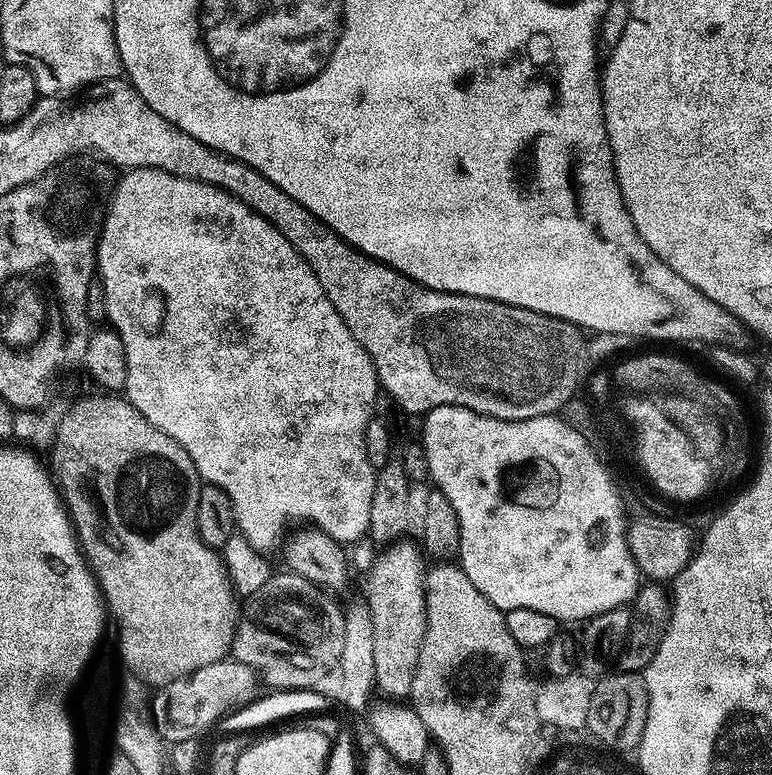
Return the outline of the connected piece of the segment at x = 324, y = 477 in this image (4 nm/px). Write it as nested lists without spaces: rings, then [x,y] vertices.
[[[133,168],[125,171],[121,176],[124,177],[117,182],[116,189],[113,190],[112,197],[108,200],[108,209],[104,212],[104,225],[101,228],[99,225],[98,228],[96,272],[98,273],[98,283],[105,292],[105,304],[108,311],[107,323],[120,335],[122,346],[126,350],[126,386],[124,392],[127,400],[151,424],[158,426],[158,430],[162,430],[170,438],[174,438],[174,442],[178,442],[178,446],[182,446],[182,450],[186,450],[186,454],[190,454],[201,481],[218,486],[228,495],[234,506],[234,518],[236,519],[239,535],[244,536],[246,542],[254,548],[256,553],[269,554],[268,552],[274,551],[280,543],[283,545],[285,543],[284,531],[291,524],[315,526],[319,531],[345,546],[351,546],[355,540],[365,539],[368,536],[368,527],[370,526],[370,502],[374,502],[374,482],[377,474],[377,469],[373,468],[370,458],[366,454],[366,430],[368,429],[368,423],[374,418],[375,412],[372,411],[376,408],[376,392],[378,393],[376,367],[370,358],[370,354],[366,354],[366,350],[362,350],[358,338],[354,338],[354,334],[350,334],[346,322],[342,322],[342,314],[338,314],[338,310],[334,310],[334,302],[330,302],[330,298],[326,298],[326,290],[322,290],[322,282],[318,282],[312,267],[304,261],[302,254],[298,254],[298,250],[294,250],[294,246],[290,246],[290,242],[286,242],[286,238],[282,238],[282,234],[278,234],[278,230],[274,230],[274,226],[270,222],[266,222],[266,218],[262,218],[254,210],[250,210],[250,206],[238,202],[238,198],[226,194],[221,188],[215,188],[197,180],[178,178],[174,174],[166,174],[162,170],[154,170],[153,168]]]

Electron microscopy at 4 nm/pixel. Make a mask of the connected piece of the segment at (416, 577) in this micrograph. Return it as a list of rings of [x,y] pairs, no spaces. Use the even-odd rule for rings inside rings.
[[[398,542],[381,551],[384,553],[377,558],[372,568],[372,577],[368,580],[368,588],[372,593],[366,602],[373,622],[375,687],[381,697],[392,702],[411,697],[414,670],[418,666],[418,650],[422,646],[426,626],[425,557],[417,545],[416,549],[414,545],[404,543]]]

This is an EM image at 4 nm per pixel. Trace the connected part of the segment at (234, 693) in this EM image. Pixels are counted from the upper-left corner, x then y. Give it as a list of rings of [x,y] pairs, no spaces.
[[[234,658],[210,662],[210,666],[202,666],[188,676],[179,676],[163,689],[166,720],[158,724],[159,729],[169,729],[168,732],[174,740],[188,740],[203,728],[211,729],[228,713],[246,707],[252,702],[248,694],[258,694],[258,677],[254,670],[250,670],[250,666]]]

